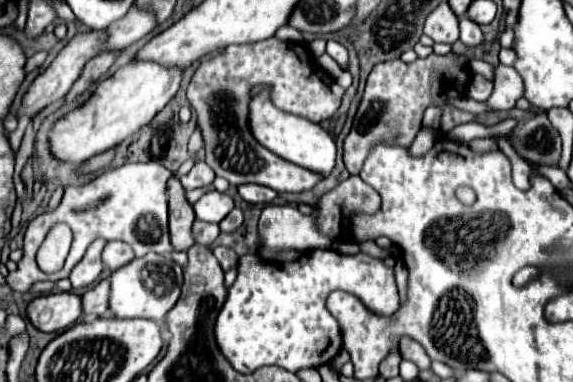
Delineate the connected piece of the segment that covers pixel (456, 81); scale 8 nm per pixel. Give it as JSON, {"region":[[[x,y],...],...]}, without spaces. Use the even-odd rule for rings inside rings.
{"region":[[[431,53],[425,59],[415,59],[413,63],[403,63],[401,59],[383,61],[369,73],[363,99],[359,103],[353,127],[345,137],[343,161],[351,175],[357,175],[367,157],[369,145],[379,139],[393,139],[399,145],[413,143],[413,131],[421,129],[421,107],[441,105],[443,107],[443,131],[451,131],[461,123],[473,121],[471,113],[463,113],[447,105],[447,99],[465,93],[469,69],[455,61],[455,53],[445,57]]]}

